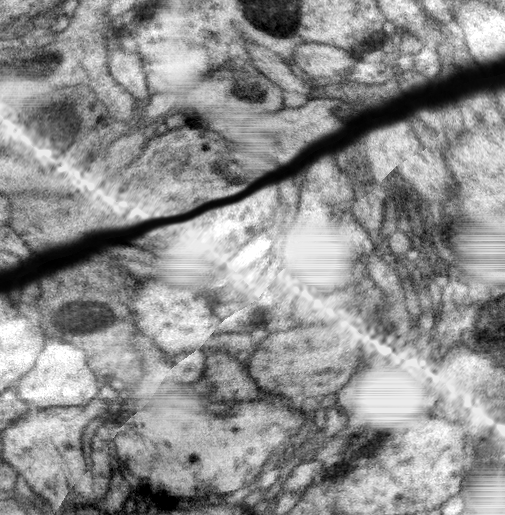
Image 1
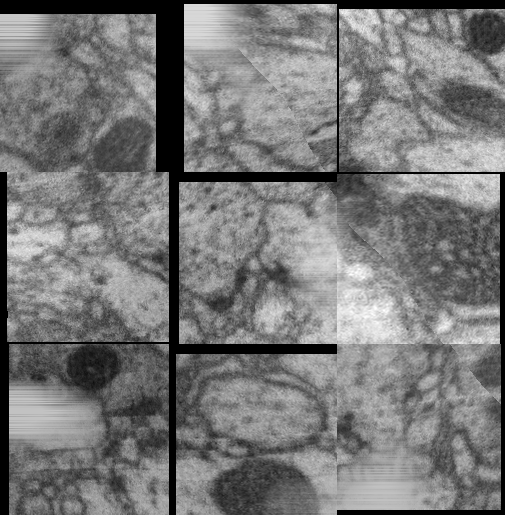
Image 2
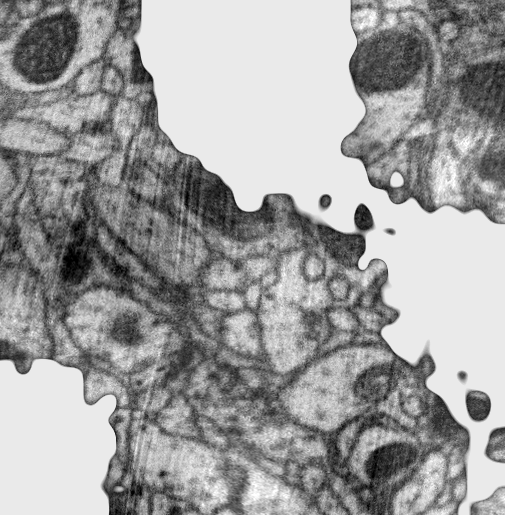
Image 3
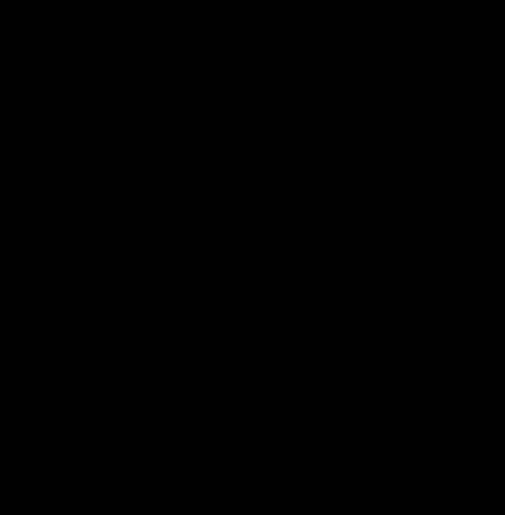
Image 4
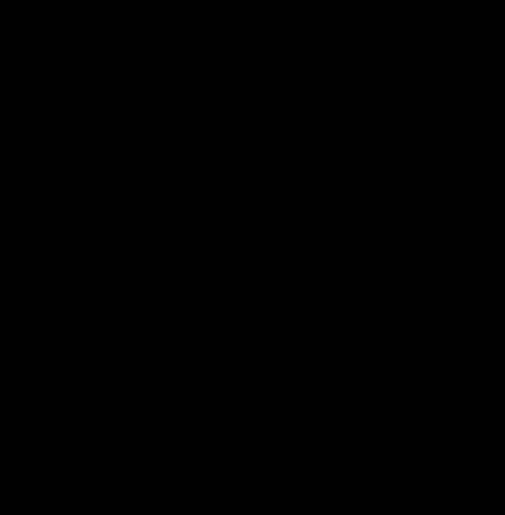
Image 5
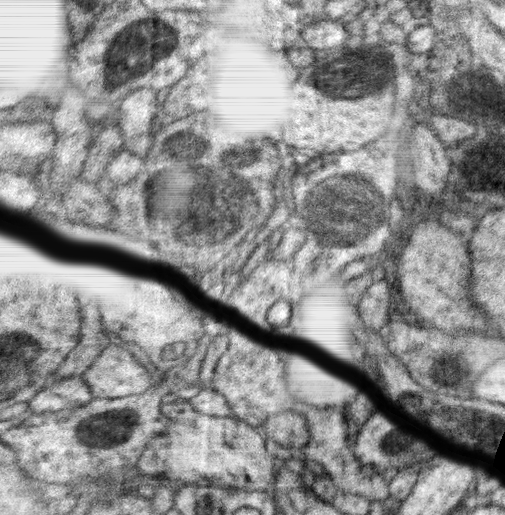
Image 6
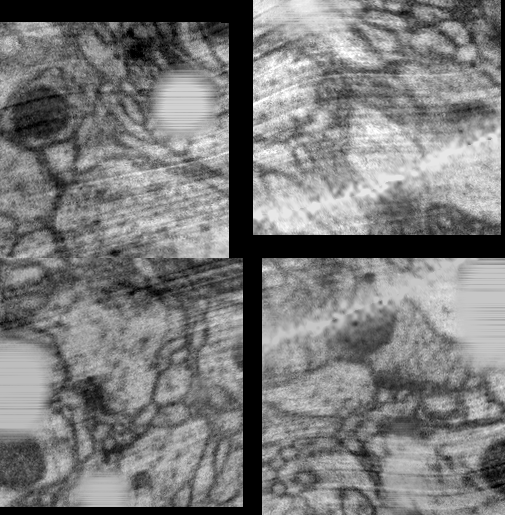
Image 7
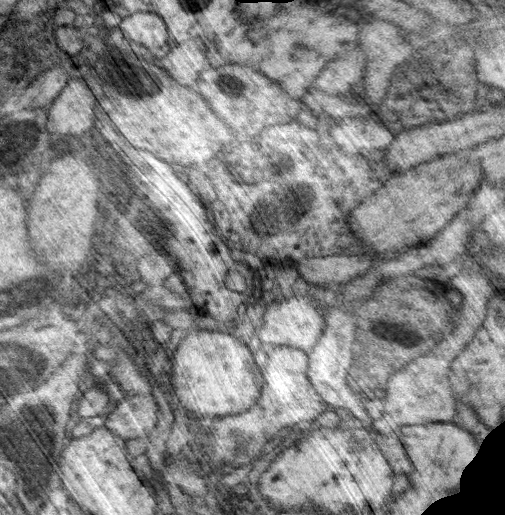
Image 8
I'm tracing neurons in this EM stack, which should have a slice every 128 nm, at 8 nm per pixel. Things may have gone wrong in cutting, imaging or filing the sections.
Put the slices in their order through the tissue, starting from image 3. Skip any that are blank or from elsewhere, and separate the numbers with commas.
3, 6, 8, 1, 7, 2

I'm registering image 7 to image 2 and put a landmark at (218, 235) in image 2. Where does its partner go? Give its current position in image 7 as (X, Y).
(190, 235)

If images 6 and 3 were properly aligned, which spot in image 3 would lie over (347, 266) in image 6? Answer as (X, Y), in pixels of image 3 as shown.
(374, 287)

